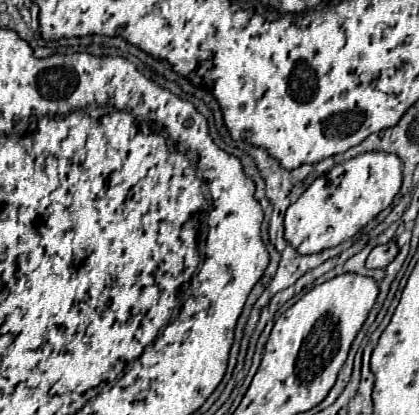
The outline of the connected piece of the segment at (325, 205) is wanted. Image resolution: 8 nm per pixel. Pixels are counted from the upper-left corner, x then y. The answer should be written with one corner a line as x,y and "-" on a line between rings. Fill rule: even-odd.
384,151
360,153
348,161
334,165
326,175
314,183
288,207
284,217
284,237
300,253
320,253
322,249
336,247
346,237
358,233
380,211
390,207
392,199
402,185
402,163
396,155

